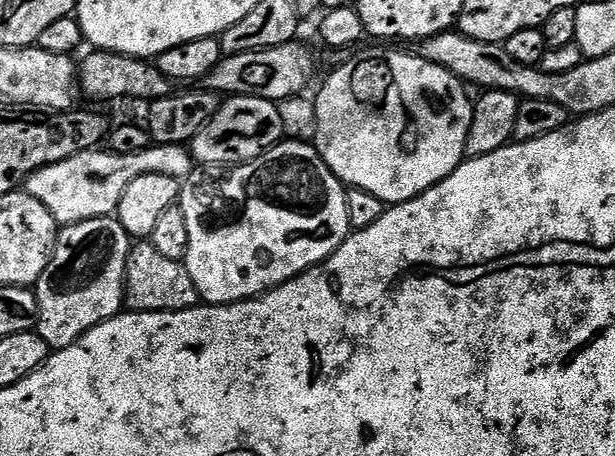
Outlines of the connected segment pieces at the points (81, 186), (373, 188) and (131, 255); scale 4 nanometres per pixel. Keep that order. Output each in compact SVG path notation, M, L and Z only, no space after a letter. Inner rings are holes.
M152 144L138 154L118 154L111 150L79 152L62 162L45 164L30 174L24 181L23 191L29 192L50 214L54 214L57 225L77 224L90 218L102 218L115 213L126 186L142 174L166 174L166 178L187 181L194 169L192 153L182 144ZM188 176L188 177L187 177Z
M376 46L380 48L368 48L365 52L357 51L355 54L357 56L352 56L348 61L345 62L341 68L336 68L332 73L328 76L328 81L325 82L324 85L320 88L320 93L317 96L314 96L314 103L316 105L316 138L314 141L314 147L317 152L319 152L320 157L326 162L326 166L331 170L332 173L340 180L340 183L347 186L348 188L361 188L362 190L366 190L370 194L374 194L374 198L378 198L379 200L384 201L385 205L391 206L393 204L401 204L402 202L406 202L407 200L412 200L418 194L422 194L426 190L430 190L434 187L438 182L442 182L442 178L446 178L452 171L455 170L460 164L464 163L466 159L466 153L464 151L464 147L466 146L466 138L470 134L470 122L472 121L472 105L473 101L468 100L466 98L466 94L464 93L464 84L459 80L456 75L452 72L447 72L442 66L438 66L437 64L430 63L429 60L423 60L421 56L417 56L415 54L409 54L407 56L404 52L391 52L391 47L388 46Z
M150 242L133 243L128 251L126 274L124 275L124 308L129 312L177 312L195 308L201 303L194 278L186 270L183 262L165 258L154 250Z

